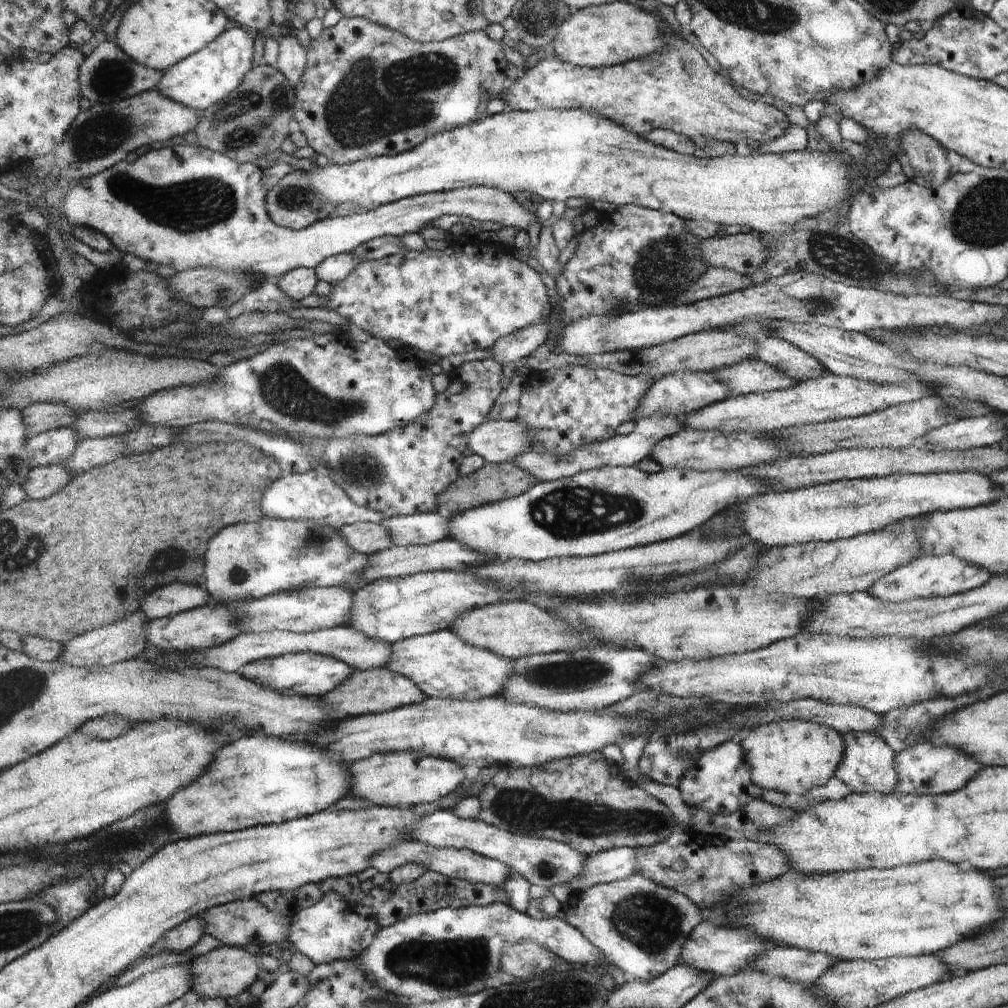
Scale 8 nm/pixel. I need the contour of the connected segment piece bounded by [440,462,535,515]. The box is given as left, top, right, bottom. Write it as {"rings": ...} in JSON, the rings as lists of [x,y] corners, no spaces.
{"rings":[[[488,463],[482,465],[476,472],[458,478],[440,496],[443,512],[453,515],[477,506],[487,505],[502,499],[517,497],[530,488],[535,481],[529,472],[516,463]]]}

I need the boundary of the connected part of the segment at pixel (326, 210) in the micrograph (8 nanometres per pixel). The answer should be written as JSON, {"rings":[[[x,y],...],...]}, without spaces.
{"rings":[[[300,169],[288,172],[269,194],[266,201],[269,217],[280,226],[298,230],[334,216],[336,204],[315,198],[309,176]]]}

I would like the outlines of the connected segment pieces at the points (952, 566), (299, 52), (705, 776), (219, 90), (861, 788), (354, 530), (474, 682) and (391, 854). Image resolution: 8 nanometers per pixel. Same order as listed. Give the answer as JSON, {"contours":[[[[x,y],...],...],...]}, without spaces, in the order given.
{"contours":[[[[952,553],[920,557],[902,564],[900,568],[876,580],[867,591],[879,599],[893,603],[909,603],[918,599],[947,597],[956,593],[966,593],[985,584],[992,576],[984,567],[966,562]]],[[[290,30],[278,38],[278,44],[279,55],[275,65],[289,79],[290,86],[295,88],[305,71],[307,50],[300,46],[296,34]]],[[[726,741],[715,749],[701,752],[697,761],[681,777],[678,788],[688,807],[723,815],[734,813],[749,800],[760,799],[762,796],[762,788],[751,780],[751,766],[746,762],[742,747],[733,741]]],[[[232,24],[220,37],[206,45],[200,52],[189,56],[186,60],[173,66],[172,69],[165,71],[165,77],[158,86],[161,93],[176,102],[181,102],[202,112],[220,101],[224,101],[239,86],[242,86],[242,83],[246,80],[246,73],[252,68],[252,44],[254,44],[254,38],[246,32],[246,29],[240,24]]],[[[848,732],[844,735],[846,756],[838,766],[836,776],[849,788],[850,792],[890,794],[900,782],[898,770],[894,770],[893,747],[878,733]]],[[[352,523],[339,528],[352,550],[366,556],[388,549],[393,544],[390,530],[380,523]]],[[[450,629],[417,635],[404,641],[396,641],[391,644],[391,649],[392,656],[385,667],[392,672],[409,678],[428,697],[471,701],[485,699],[486,697],[494,698],[501,694],[502,689],[505,689],[506,684],[512,678],[514,670],[514,660],[498,655],[491,650],[470,646]]],[[[414,840],[404,841],[395,847],[384,849],[382,852],[376,853],[372,858],[372,865],[378,872],[391,873],[396,867],[406,863],[420,863],[422,866],[426,866],[428,869],[451,879],[460,878],[471,883],[483,882],[495,887],[504,886],[509,873],[509,868],[503,862],[472,852],[470,849],[436,847]]]]}

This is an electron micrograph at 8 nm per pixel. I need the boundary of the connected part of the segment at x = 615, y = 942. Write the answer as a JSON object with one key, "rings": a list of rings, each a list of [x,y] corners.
{"rings":[[[634,873],[631,877],[625,878],[621,881],[597,884],[585,891],[574,893],[571,896],[570,901],[565,904],[564,911],[566,915],[565,921],[570,923],[572,926],[575,926],[583,935],[585,935],[587,939],[589,939],[591,943],[593,943],[595,947],[598,947],[598,950],[602,951],[602,954],[605,956],[607,962],[610,962],[612,966],[620,968],[620,970],[629,978],[640,979],[643,981],[660,977],[661,974],[668,972],[674,965],[678,964],[678,960],[680,960],[681,956],[681,950],[686,945],[686,942],[688,942],[690,934],[692,934],[693,930],[704,920],[702,918],[702,914],[700,914],[700,910],[698,910],[698,906],[692,902],[692,899],[688,900],[686,895],[681,892],[674,892],[674,889],[662,887],[655,882],[652,882],[650,879],[644,878],[638,873]]]}

